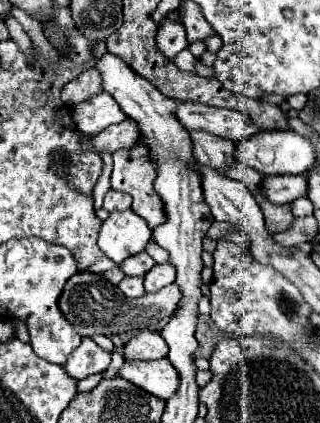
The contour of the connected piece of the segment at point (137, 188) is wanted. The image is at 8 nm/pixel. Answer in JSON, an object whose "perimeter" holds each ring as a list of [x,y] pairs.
{"perimeter":[[[133,146],[129,150],[117,150],[117,152],[113,152],[113,160],[115,160],[115,164],[113,164],[113,174],[111,174],[111,188],[131,194],[133,210],[149,224],[151,230],[157,228],[159,224],[163,224],[167,220],[165,206],[153,188],[153,180],[157,176],[157,170],[155,170],[153,162],[149,160],[145,146]]]}

